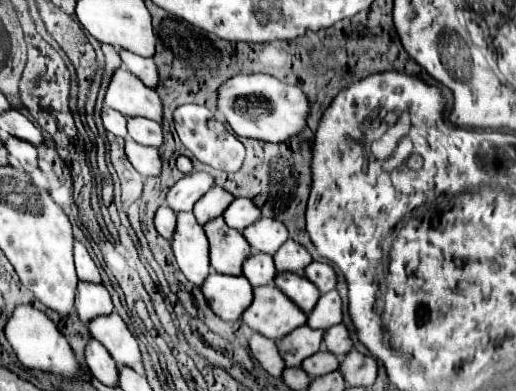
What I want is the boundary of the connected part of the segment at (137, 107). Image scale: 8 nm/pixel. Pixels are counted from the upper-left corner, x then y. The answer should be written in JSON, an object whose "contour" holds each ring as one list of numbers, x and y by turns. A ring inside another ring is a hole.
{"contour":[[123,68,115,72,105,94,105,104,129,118,143,116,159,124,163,122,163,104,159,94,155,90,149,90,137,76,129,74]]}

